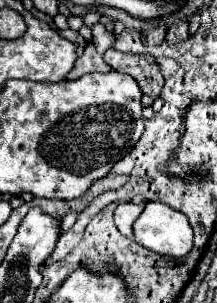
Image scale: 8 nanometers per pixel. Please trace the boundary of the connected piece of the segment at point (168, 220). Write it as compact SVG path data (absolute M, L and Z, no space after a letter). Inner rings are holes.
M147 202L143 214L133 224L133 236L137 242L161 256L169 258L185 258L193 248L193 228L183 212L163 204L163 202Z

